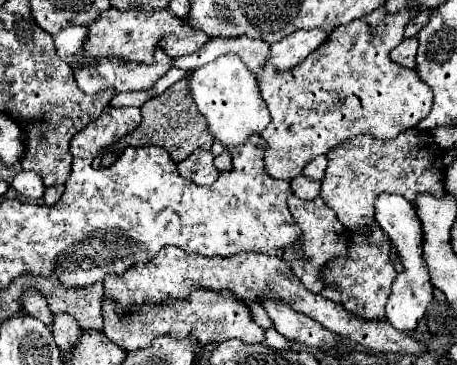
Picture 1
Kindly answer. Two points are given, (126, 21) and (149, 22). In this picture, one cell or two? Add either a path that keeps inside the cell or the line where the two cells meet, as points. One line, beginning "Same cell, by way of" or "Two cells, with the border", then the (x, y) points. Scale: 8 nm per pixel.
Same cell, by way of (127, 22)

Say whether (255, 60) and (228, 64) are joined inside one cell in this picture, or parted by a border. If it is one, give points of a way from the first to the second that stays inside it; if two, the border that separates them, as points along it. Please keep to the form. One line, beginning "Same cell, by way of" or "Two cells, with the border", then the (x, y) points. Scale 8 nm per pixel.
Two cells, with the border (191, 71), (207, 65), (207, 63), (212, 63), (223, 55), (239, 55), (243, 63), (254, 74), (257, 74), (261, 97), (265, 100), (270, 113)

